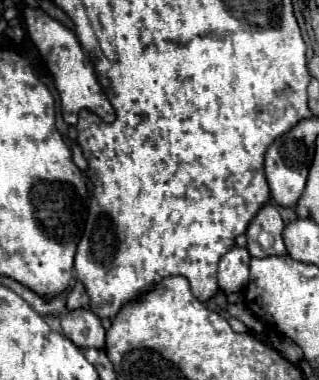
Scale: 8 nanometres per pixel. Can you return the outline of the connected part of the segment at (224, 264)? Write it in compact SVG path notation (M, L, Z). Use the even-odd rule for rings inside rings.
M233 246L219 262L219 286L221 290L229 292L241 292L245 290L249 282L249 262L251 256L245 248Z

